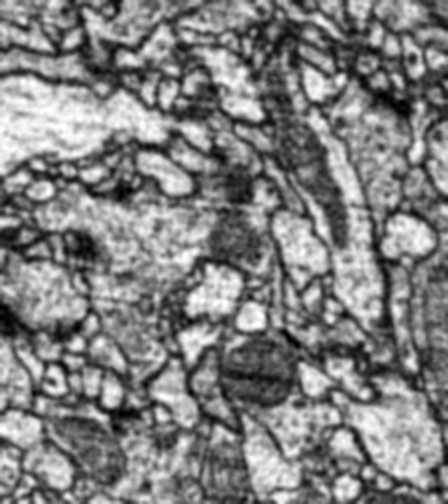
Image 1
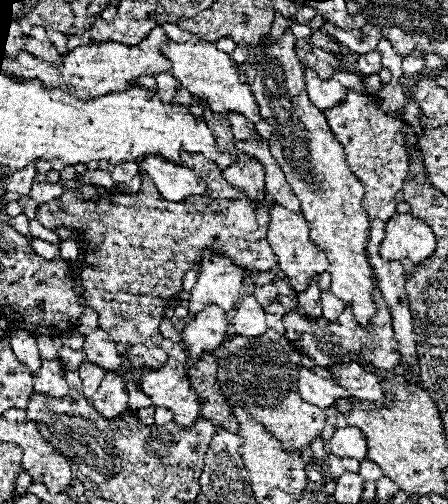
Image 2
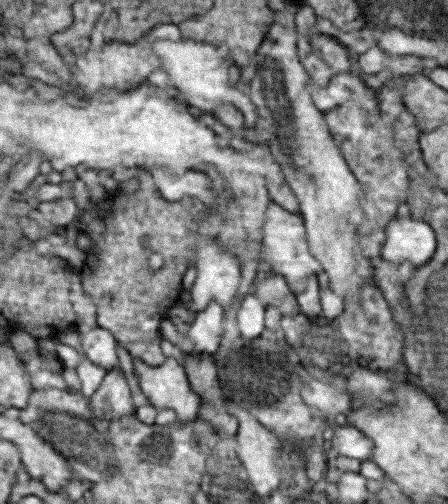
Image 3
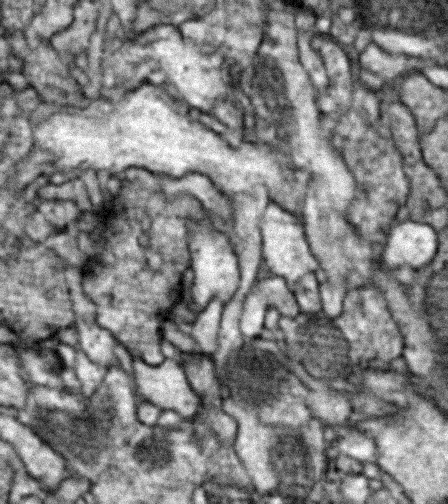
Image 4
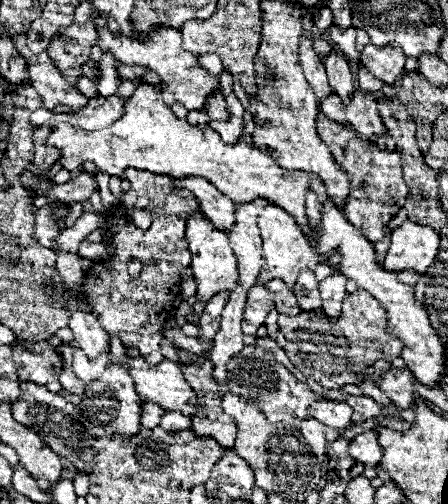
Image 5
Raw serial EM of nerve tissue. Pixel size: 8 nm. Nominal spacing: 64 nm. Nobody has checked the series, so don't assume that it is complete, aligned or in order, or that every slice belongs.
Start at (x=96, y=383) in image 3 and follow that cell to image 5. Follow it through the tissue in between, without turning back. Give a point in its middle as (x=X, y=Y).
(x=88, y=371)

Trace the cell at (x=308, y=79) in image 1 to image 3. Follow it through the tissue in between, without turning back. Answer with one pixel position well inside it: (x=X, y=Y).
(x=345, y=87)

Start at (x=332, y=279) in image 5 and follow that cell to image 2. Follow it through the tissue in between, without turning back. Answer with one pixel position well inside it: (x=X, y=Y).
(x=331, y=307)

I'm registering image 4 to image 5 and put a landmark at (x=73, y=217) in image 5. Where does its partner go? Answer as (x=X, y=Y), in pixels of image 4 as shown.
(x=73, y=217)

